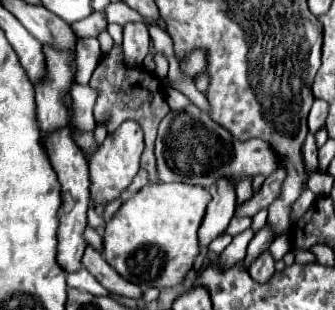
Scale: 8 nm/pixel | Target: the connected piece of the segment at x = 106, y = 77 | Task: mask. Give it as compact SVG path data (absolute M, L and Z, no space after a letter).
M113 46L109 56L105 56L95 68L89 86L99 92L99 98L95 104L95 118L105 120L109 132L113 132L127 118L135 118L141 124L145 132L145 152L141 156L141 168L149 172L151 182L157 182L155 156L153 156L155 134L157 134L157 126L161 118L169 112L169 106L165 102L165 90L161 88L161 82L153 74L143 72L143 68L127 68L121 58L121 46Z

